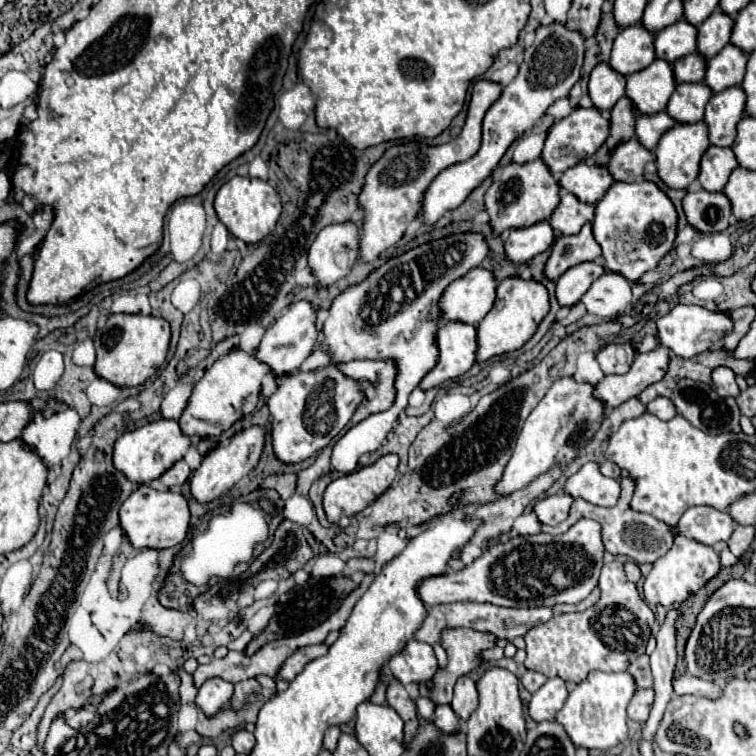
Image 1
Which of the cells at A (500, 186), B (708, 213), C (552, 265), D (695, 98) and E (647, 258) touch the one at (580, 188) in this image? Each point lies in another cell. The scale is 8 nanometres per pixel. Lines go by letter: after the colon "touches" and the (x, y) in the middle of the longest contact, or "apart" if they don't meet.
A: touches (558, 182)
B: apart
C: apart
D: apart
E: touches (605, 193)

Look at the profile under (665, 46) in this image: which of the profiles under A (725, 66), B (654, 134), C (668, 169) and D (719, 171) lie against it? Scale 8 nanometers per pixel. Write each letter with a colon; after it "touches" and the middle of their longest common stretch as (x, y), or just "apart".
A: apart
B: apart
C: apart
D: apart

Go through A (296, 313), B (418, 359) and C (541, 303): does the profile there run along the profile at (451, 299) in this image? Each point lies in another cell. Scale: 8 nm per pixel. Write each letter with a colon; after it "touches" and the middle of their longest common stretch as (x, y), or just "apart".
A: apart
B: touches (451, 283)
C: touches (492, 306)

